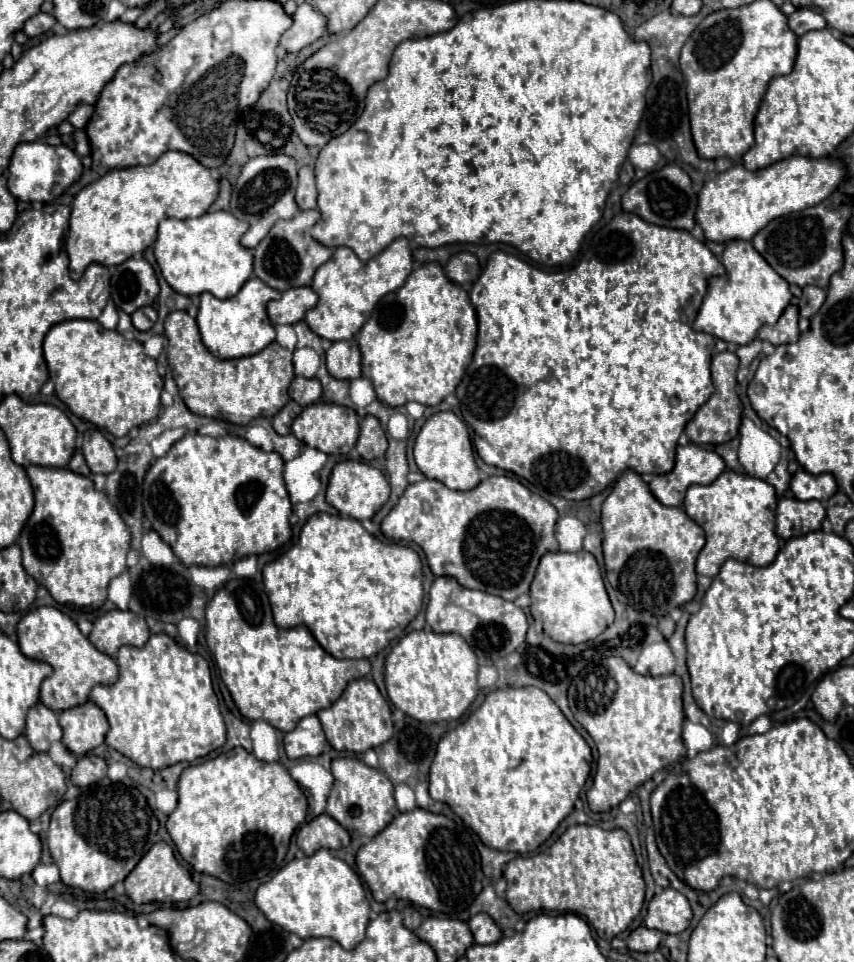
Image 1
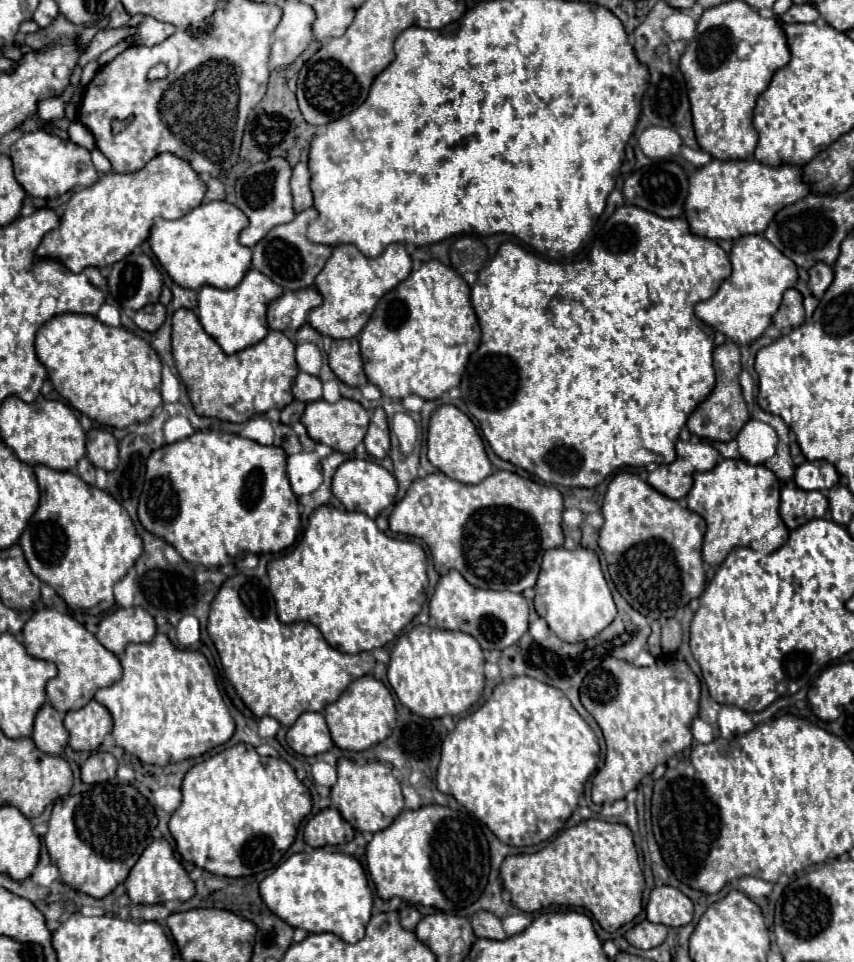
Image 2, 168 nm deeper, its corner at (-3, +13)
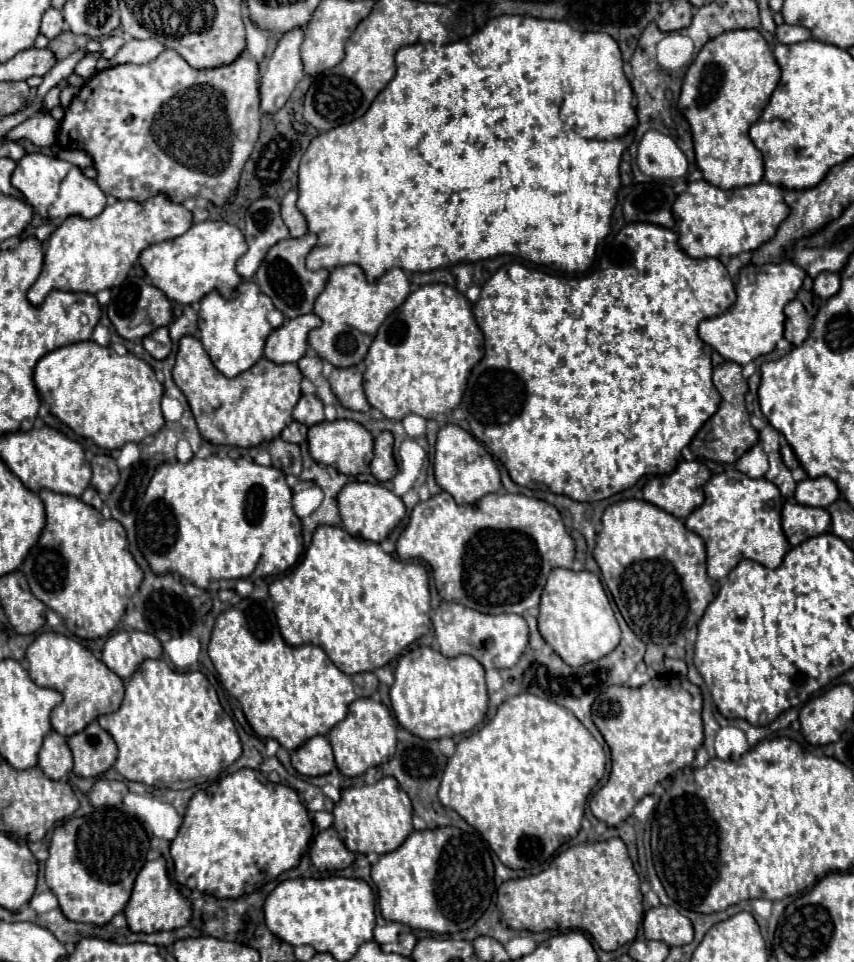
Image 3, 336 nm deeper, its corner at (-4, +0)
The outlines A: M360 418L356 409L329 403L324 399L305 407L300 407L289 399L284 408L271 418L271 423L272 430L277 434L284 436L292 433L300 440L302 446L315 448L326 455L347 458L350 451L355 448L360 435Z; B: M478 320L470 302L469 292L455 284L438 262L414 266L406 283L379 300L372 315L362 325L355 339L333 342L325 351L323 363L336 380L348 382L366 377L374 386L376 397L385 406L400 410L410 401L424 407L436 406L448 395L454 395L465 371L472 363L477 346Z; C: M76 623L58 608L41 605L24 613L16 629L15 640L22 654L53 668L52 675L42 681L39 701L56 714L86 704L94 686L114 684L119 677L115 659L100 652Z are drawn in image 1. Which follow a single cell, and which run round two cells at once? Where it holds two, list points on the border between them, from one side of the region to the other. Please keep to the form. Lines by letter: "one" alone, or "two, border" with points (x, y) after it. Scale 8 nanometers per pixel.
A: two, border (303, 407), (291, 422), (291, 432)
B: two, border (355, 339), (360, 353), (361, 376)
C: one

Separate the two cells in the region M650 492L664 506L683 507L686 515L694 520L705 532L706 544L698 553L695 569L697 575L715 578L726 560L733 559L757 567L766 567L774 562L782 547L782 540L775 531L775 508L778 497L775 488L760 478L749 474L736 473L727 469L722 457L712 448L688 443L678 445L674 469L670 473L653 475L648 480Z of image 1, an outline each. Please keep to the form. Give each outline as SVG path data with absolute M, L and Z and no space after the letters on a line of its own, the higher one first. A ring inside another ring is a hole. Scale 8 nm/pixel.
M692 443L685 446L678 445L674 469L670 473L650 476L648 487L650 487L652 495L664 506L683 507L685 494L689 486L693 486L693 484L712 484L724 472L724 469L727 469L724 460L718 456L718 453L713 452L712 448L705 448Z
M729 469L708 485L693 484L685 494L683 509L705 532L706 544L698 553L697 575L715 578L726 560L733 559L757 567L774 562L782 547L775 531L775 488L760 478Z

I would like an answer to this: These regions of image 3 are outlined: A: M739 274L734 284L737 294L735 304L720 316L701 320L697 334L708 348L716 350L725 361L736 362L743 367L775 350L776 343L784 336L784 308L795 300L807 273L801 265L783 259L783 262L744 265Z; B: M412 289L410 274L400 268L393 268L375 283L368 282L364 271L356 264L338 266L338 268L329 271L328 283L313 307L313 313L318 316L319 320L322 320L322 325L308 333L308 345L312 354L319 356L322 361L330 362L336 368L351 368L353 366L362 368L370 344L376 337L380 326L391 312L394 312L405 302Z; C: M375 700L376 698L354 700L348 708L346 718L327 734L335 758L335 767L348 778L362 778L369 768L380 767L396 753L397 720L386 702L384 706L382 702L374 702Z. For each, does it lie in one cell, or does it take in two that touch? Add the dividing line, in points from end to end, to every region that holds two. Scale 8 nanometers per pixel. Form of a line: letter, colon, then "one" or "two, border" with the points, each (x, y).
A: one
B: one
C: one

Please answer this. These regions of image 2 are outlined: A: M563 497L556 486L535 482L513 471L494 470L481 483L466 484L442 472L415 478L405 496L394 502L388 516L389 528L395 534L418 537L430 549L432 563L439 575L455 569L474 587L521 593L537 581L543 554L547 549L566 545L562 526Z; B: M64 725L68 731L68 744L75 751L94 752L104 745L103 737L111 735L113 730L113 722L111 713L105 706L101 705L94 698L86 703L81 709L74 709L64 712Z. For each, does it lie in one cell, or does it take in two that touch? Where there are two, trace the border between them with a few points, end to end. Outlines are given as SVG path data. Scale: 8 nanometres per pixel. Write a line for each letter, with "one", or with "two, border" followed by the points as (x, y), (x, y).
A: one
B: one

